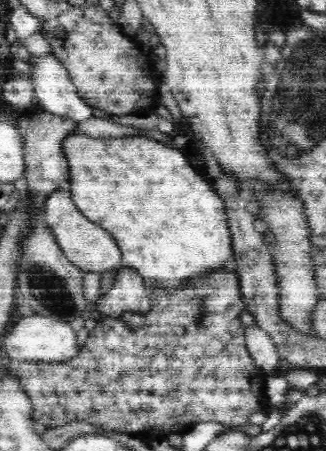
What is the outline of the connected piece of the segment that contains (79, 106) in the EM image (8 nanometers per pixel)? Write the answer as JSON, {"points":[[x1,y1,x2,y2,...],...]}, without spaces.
{"points":[[42,53,30,57,35,96,44,110,78,123,92,118,93,107,79,98,65,65,56,56]]}

